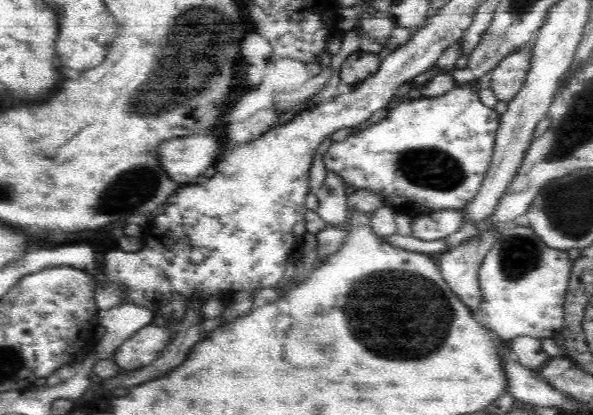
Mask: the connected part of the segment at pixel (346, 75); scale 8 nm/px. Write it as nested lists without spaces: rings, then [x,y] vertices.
[[[359,48],[353,51],[341,67],[340,81],[343,88],[354,87],[379,71],[382,58],[379,54],[363,52]]]

